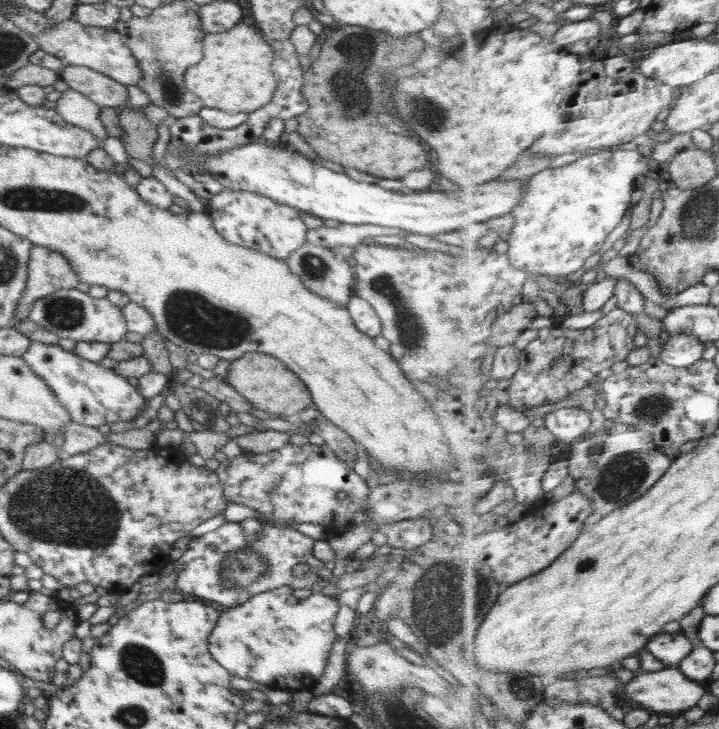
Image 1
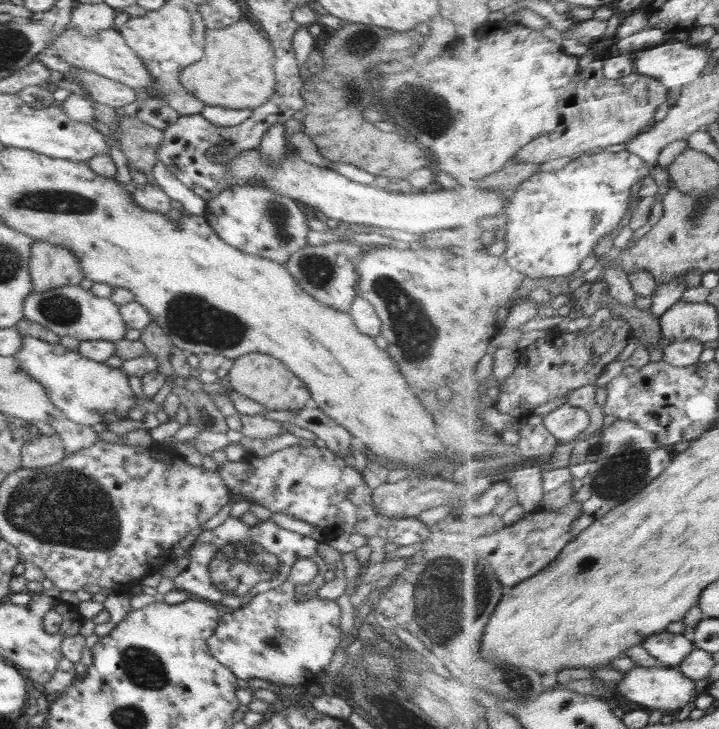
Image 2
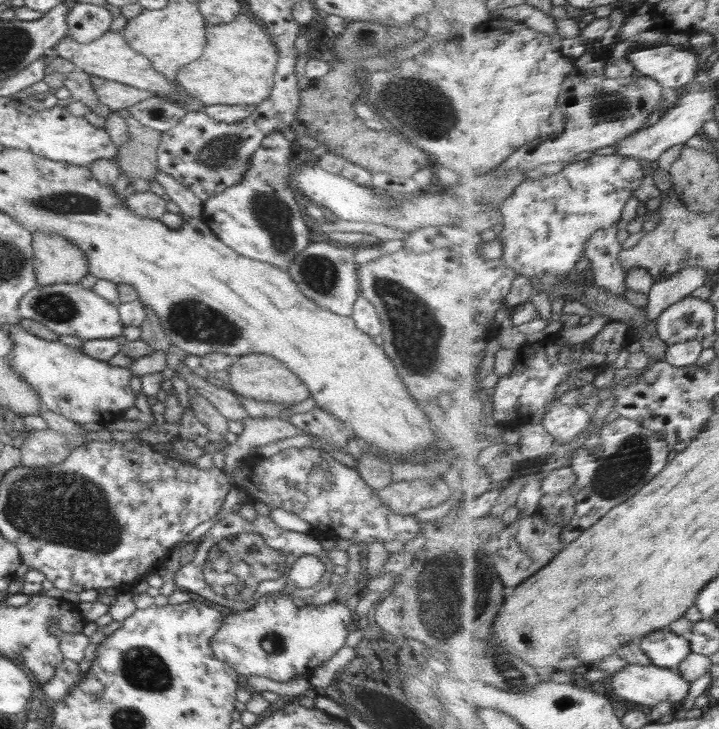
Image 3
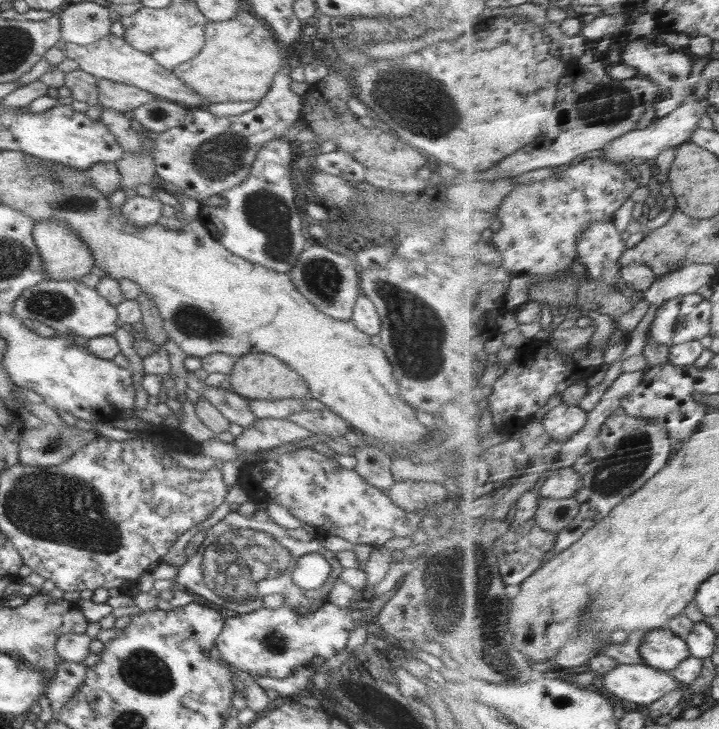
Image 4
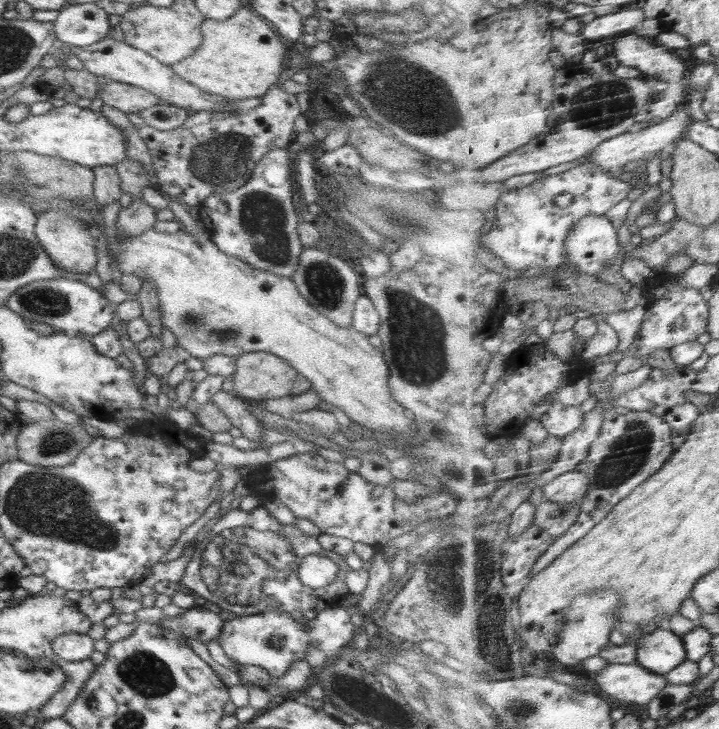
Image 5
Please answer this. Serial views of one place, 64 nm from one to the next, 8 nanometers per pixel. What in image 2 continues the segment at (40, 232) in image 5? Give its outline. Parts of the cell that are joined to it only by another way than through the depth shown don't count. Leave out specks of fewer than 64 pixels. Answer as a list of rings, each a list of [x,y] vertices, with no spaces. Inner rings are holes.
[[[33,240],[29,264],[32,278],[29,294],[40,294],[62,286],[78,286],[84,279],[78,258],[70,250],[50,242]]]

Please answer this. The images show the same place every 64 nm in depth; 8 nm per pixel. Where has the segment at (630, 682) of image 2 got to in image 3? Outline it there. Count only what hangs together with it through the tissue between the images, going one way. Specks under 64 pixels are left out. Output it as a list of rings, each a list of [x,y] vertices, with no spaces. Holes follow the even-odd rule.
[[[628,665],[610,680],[618,700],[627,699],[654,707],[662,702],[672,702],[677,708],[690,696],[692,683],[678,669],[658,665]]]

